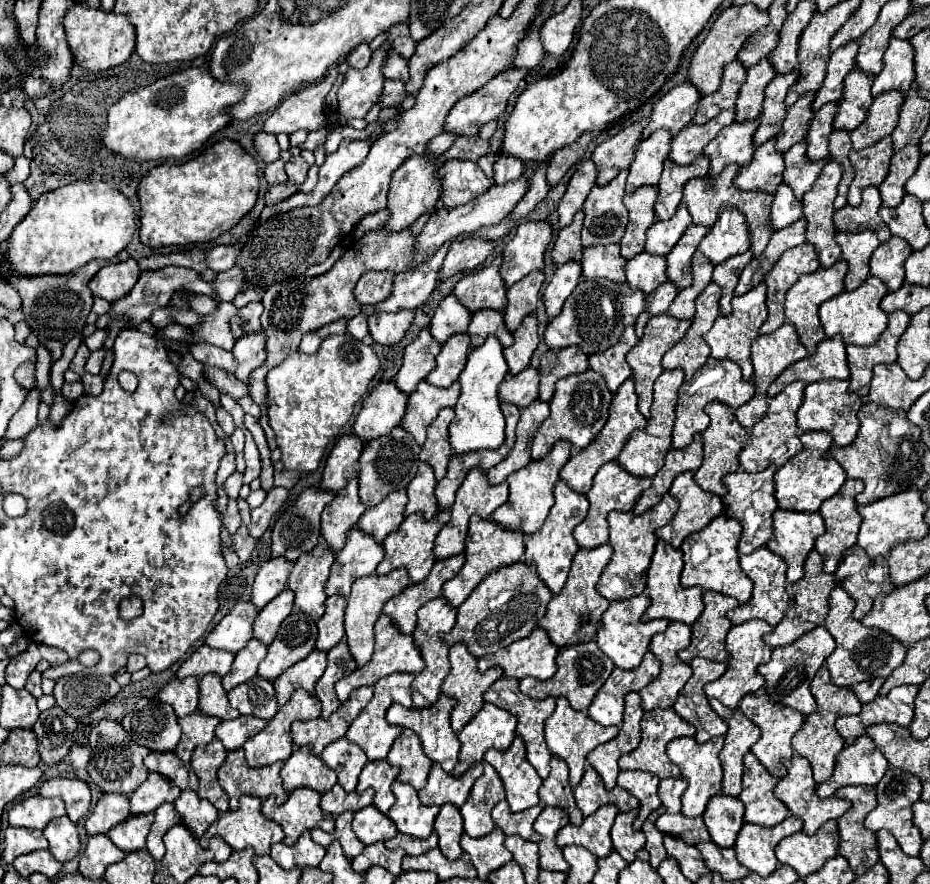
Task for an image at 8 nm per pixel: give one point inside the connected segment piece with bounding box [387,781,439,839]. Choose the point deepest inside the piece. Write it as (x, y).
(410, 817)

